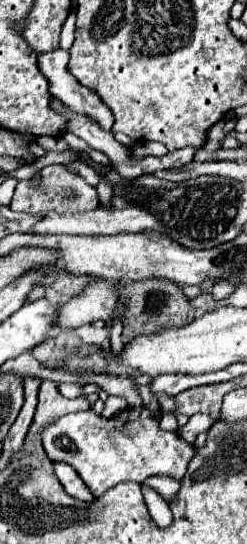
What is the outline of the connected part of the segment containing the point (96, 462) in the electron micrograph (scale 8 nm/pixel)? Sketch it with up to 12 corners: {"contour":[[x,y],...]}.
{"contour":[[74,412],[44,428],[52,462],[100,498],[184,478],[194,448],[160,416]]}

